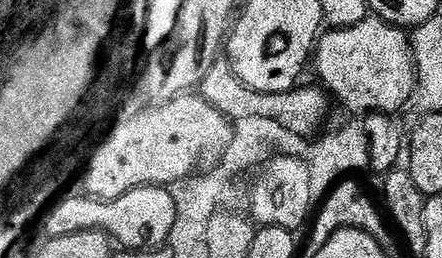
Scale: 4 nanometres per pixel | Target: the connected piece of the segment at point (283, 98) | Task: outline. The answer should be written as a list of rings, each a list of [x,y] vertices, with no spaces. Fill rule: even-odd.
[[[220,54],[212,62],[212,68],[208,70],[207,76],[201,79],[199,96],[205,102],[211,103],[230,121],[236,122],[255,118],[271,119],[285,126],[287,130],[309,138],[320,128],[321,122],[326,118],[330,99],[326,91],[320,87],[303,87],[294,87],[287,93],[257,93],[238,80],[231,68],[228,55]]]

